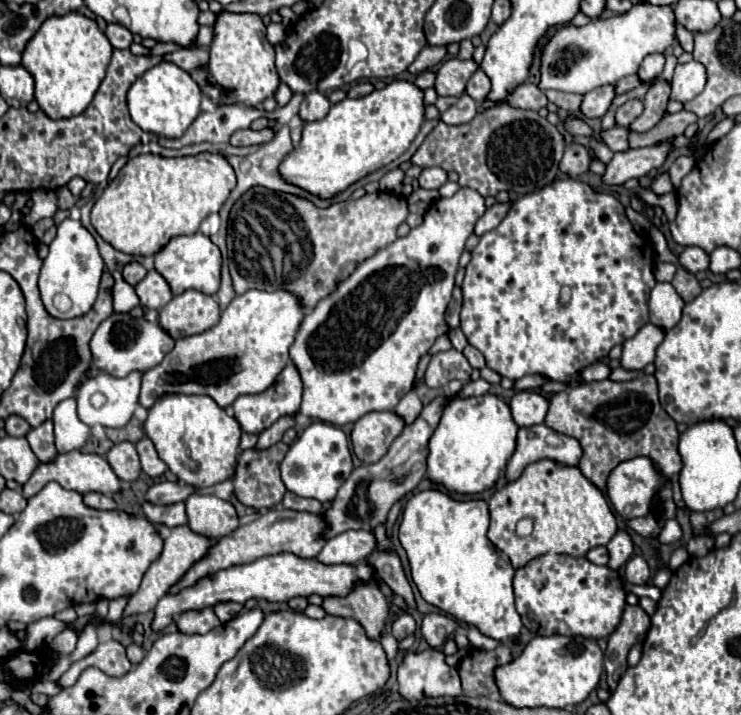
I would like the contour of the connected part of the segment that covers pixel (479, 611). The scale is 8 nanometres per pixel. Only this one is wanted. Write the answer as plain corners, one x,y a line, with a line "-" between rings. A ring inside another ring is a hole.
424,490
406,502
398,538
408,554
412,580
428,604
458,622
476,626
500,644
518,642
522,620
514,608
514,568
488,540
488,524
490,516
484,500
456,502
440,490
-
500,560
504,566
498,564

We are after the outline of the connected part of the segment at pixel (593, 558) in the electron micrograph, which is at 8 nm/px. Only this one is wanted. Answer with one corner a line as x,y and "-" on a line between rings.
596,546
596,548
592,548
592,550
586,554
586,558
588,558
592,564
604,566
604,564
608,562
608,550
606,550
606,546

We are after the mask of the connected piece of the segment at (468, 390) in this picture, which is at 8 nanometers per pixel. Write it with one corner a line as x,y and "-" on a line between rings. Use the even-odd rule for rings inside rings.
478,378
476,382
468,382
468,384
464,384
464,388
458,392
458,396
460,396
460,398
468,398
468,396
482,396
482,394
488,394
490,386
491,385
488,384
486,380

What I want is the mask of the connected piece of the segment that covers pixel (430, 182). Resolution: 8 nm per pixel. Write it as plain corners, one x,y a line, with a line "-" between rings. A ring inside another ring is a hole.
424,168
420,178
418,178
418,184
422,188
440,188
446,180
448,180
446,170
442,170
442,168

